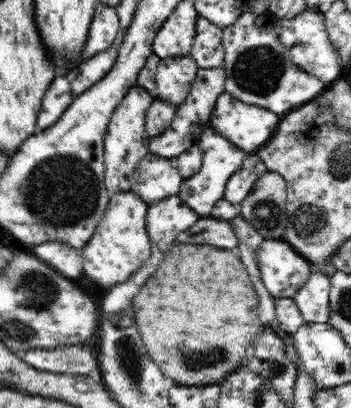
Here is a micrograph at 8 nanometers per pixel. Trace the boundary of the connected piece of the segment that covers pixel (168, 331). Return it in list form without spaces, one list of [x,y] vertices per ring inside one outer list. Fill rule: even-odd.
[[[188,244],[184,248],[184,254],[176,254],[176,256],[168,256],[164,258],[164,264],[148,278],[148,282],[142,286],[142,290],[138,292],[138,296],[134,298],[134,310],[136,310],[136,324],[138,324],[138,332],[142,336],[142,342],[146,346],[146,352],[150,354],[150,358],[160,366],[160,370],[164,370],[164,376],[168,378],[170,384],[180,384],[186,386],[194,385],[218,385],[230,373],[236,371],[241,360],[246,358],[246,352],[250,344],[255,343],[257,334],[262,330],[262,323],[258,318],[258,294],[256,289],[252,288],[252,282],[248,278],[248,272],[244,268],[244,264],[228,250],[218,250],[212,246],[192,246]]]

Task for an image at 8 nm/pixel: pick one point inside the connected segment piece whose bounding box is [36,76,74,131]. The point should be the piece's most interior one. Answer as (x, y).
(58, 97)

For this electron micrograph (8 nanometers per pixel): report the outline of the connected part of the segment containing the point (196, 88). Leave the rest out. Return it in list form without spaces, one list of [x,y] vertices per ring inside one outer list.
[[[223,66],[209,69],[199,68],[195,81],[190,87],[188,98],[180,106],[177,106],[177,113],[172,124],[162,134],[148,139],[149,152],[174,161],[175,157],[186,152],[188,148],[197,145],[200,134],[209,126],[210,114],[212,114],[212,110],[216,106],[218,96],[225,91],[224,84],[226,79],[226,71],[224,71]]]

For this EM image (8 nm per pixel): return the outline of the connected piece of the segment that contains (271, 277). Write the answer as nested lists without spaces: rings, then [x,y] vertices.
[[[266,239],[256,252],[264,287],[274,298],[290,298],[315,269],[283,240]]]

